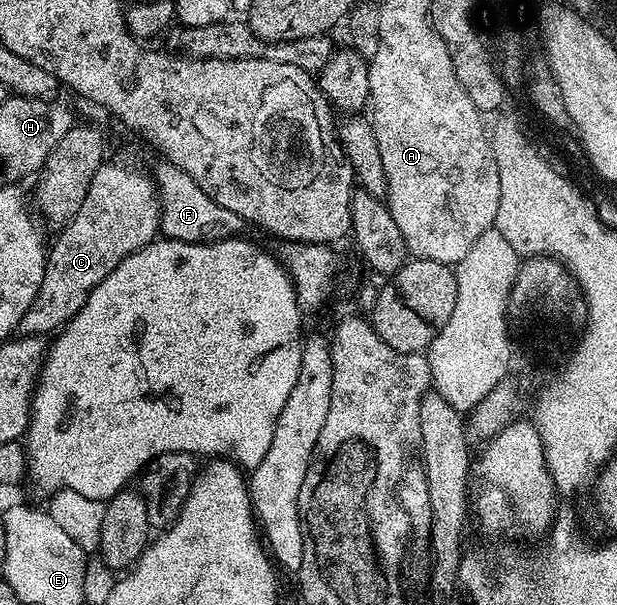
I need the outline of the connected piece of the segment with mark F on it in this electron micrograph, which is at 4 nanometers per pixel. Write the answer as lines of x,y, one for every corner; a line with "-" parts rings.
164,160
159,164
155,181
161,203
160,233
165,238
174,238
180,242
218,242
220,238
242,233
241,218
235,216
235,212
223,208
223,204
215,204
215,200
211,200
207,192
203,192
203,188
199,188
199,184
187,176
187,172

